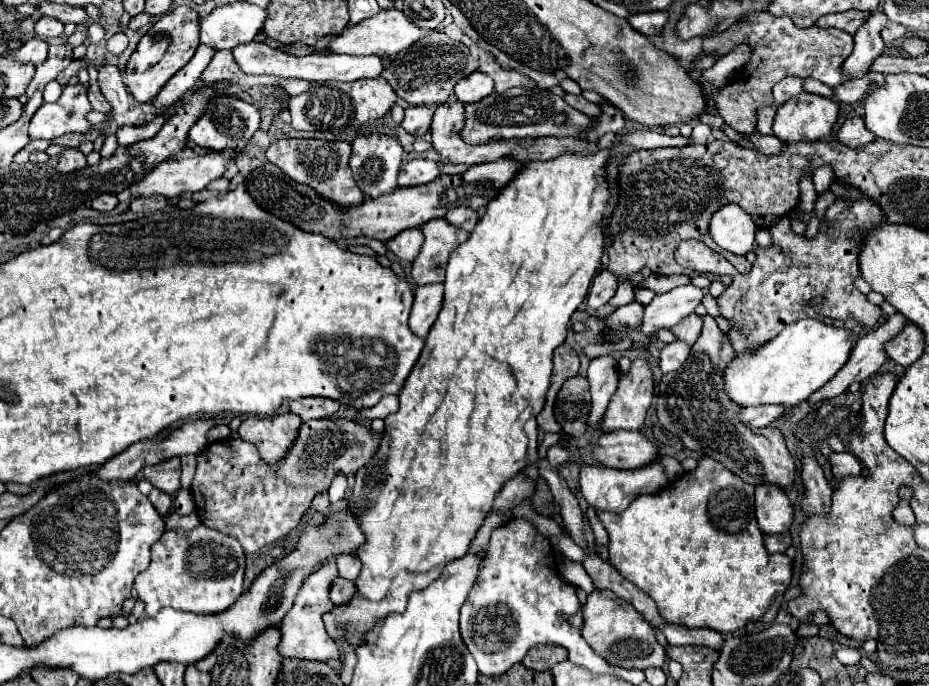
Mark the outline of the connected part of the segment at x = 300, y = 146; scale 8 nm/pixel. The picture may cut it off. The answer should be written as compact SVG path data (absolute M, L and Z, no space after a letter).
M283 138L273 142L267 148L267 160L283 170L285 176L289 176L295 182L307 184L313 188L321 198L327 198L341 206L355 206L363 202L363 192L353 180L351 168L351 144L349 142L327 142L327 140L303 140L303 138Z

